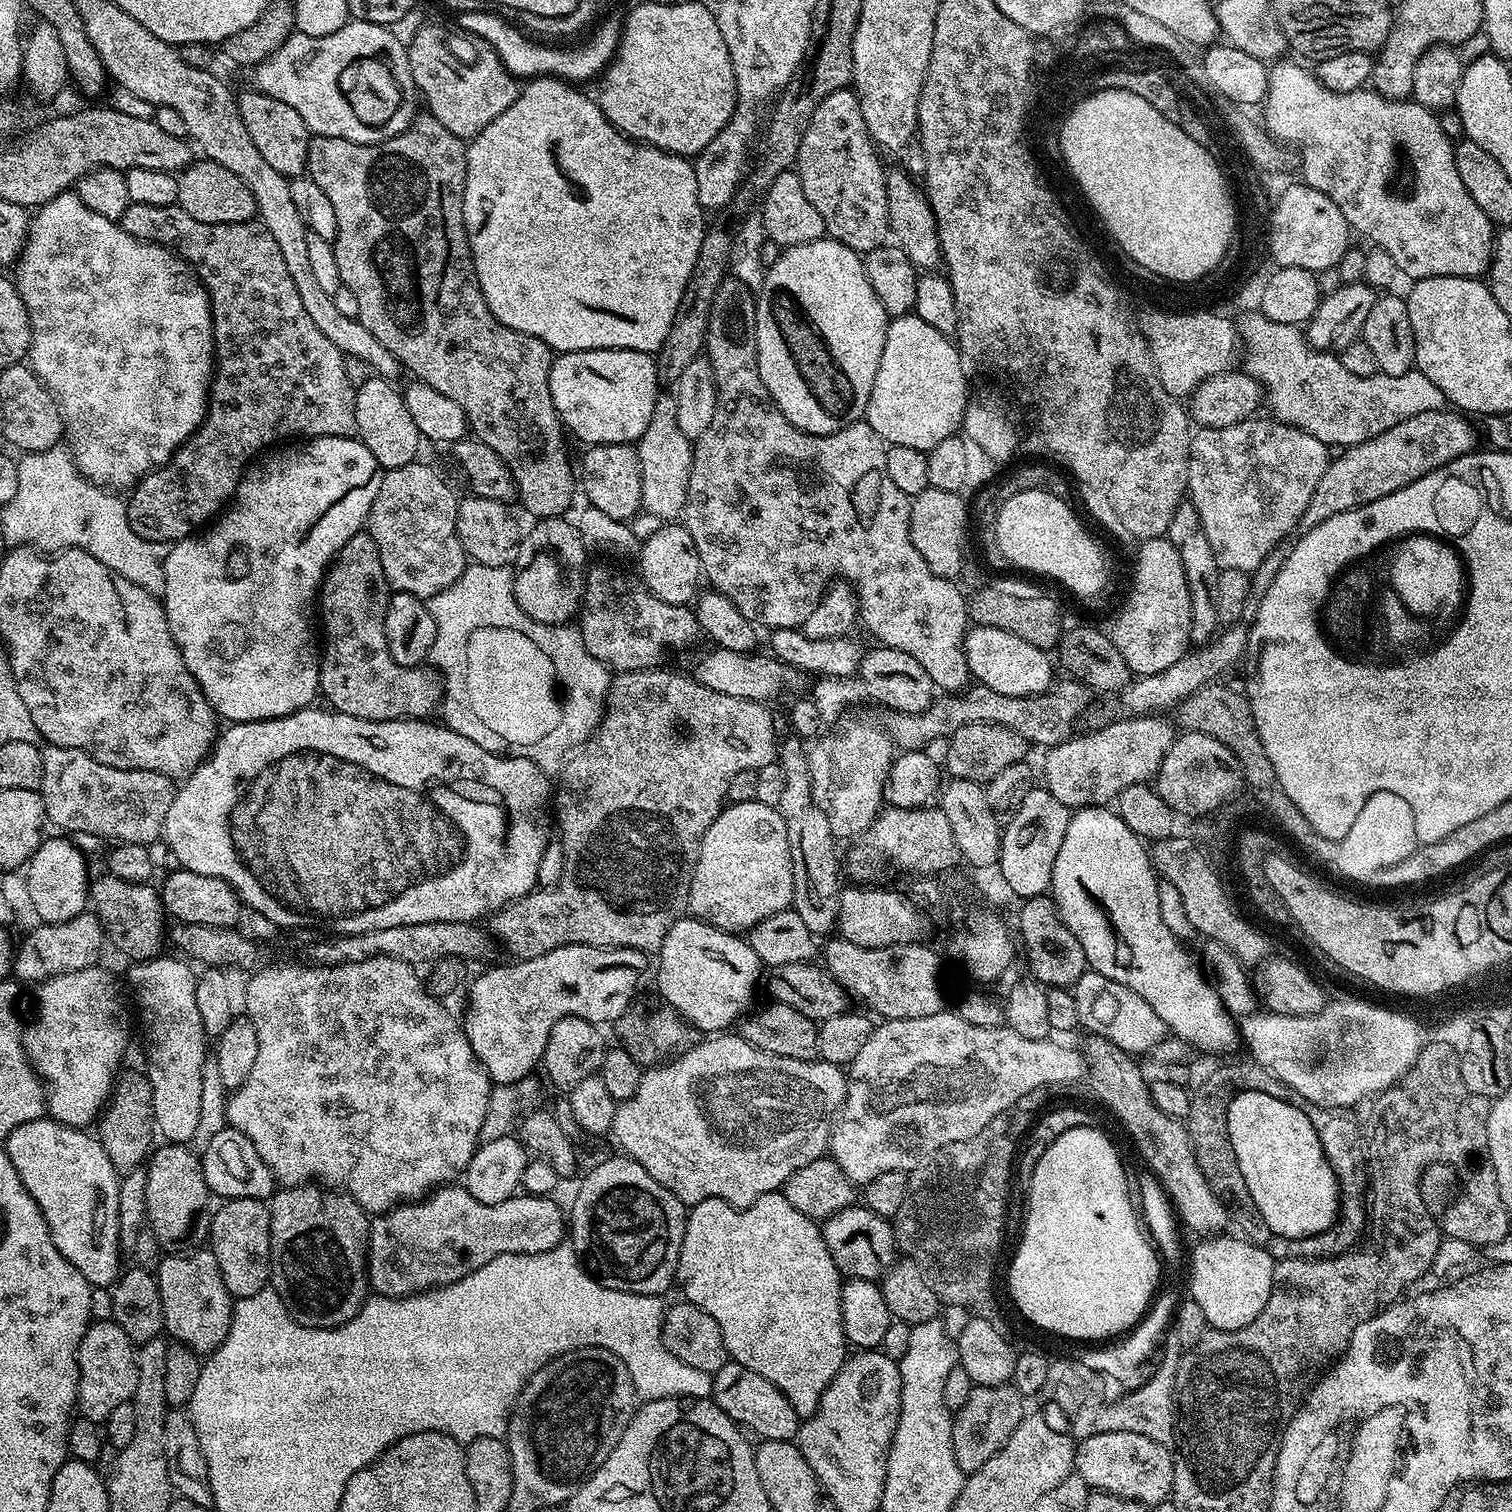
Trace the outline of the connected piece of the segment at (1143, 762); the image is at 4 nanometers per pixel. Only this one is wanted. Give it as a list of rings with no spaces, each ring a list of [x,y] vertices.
[[[1160,714],[1119,719],[1085,736],[1074,734],[1047,749],[1043,787],[1070,810],[1108,806],[1122,790],[1126,790],[1126,786],[1148,784],[1178,735],[1173,721],[1163,720],[1166,718]]]

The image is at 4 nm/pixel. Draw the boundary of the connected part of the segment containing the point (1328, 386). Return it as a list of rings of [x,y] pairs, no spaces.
[[[1312,347],[1312,420],[1308,420],[1302,430],[1329,446],[1351,446],[1390,430],[1390,426],[1398,426],[1398,422],[1406,422],[1406,418],[1439,412],[1445,407],[1442,390],[1419,370],[1384,376],[1382,382],[1384,388],[1369,388],[1371,381],[1350,374],[1350,370],[1342,366],[1339,355]]]

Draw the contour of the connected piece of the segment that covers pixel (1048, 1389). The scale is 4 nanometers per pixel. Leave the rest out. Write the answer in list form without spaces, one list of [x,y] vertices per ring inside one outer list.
[[[1172,1330],[1163,1337],[1162,1352],[1163,1350],[1164,1357],[1160,1360],[1160,1369],[1145,1384],[1138,1385],[1133,1392],[1128,1392],[1117,1400],[1104,1401],[1099,1390],[1088,1384],[1089,1377],[1072,1362],[1049,1363],[1043,1395],[1049,1396],[1064,1411],[1069,1424],[1067,1427],[1077,1441],[1090,1438],[1094,1434],[1129,1432],[1142,1434],[1165,1446],[1171,1445],[1177,1439],[1176,1371],[1180,1365],[1180,1357],[1186,1349],[1180,1344],[1178,1334]]]

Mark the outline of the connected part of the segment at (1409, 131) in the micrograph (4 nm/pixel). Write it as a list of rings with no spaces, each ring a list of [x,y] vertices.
[[[1280,58],[1269,67],[1268,94],[1262,101],[1262,109],[1264,108],[1262,124],[1273,140],[1284,146],[1291,146],[1298,153],[1298,168],[1300,172],[1304,171],[1303,183],[1309,184],[1314,190],[1322,190],[1322,194],[1326,194],[1326,198],[1330,198],[1330,202],[1334,202],[1334,206],[1338,206],[1338,210],[1342,210],[1349,229],[1353,233],[1361,232],[1366,239],[1370,240],[1368,242],[1386,250],[1386,253],[1396,261],[1399,271],[1404,276],[1412,276],[1413,281],[1425,280],[1431,276],[1483,277],[1489,271],[1492,263],[1494,225],[1486,214],[1482,214],[1478,202],[1474,202],[1474,198],[1470,198],[1470,190],[1466,190],[1462,177],[1458,175],[1454,140],[1442,130],[1440,116],[1435,111],[1422,107],[1412,98],[1391,100],[1389,96],[1383,96],[1382,93],[1369,90],[1367,87],[1353,92],[1335,92],[1320,82],[1311,67],[1303,68],[1302,65],[1295,64],[1294,61],[1288,59]]]

